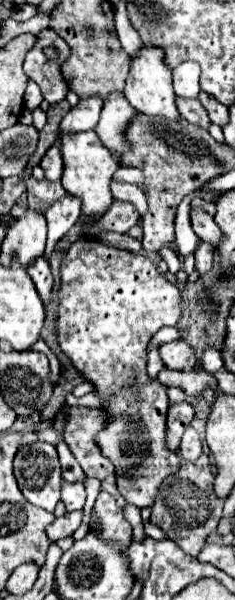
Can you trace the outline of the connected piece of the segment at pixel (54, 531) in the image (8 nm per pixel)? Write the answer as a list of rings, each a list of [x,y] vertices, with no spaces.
[[[71,511],[71,513],[65,513],[63,517],[55,519],[51,525],[45,527],[45,533],[51,541],[59,541],[63,537],[71,537],[79,525],[81,525],[81,517],[83,517],[83,511]]]

